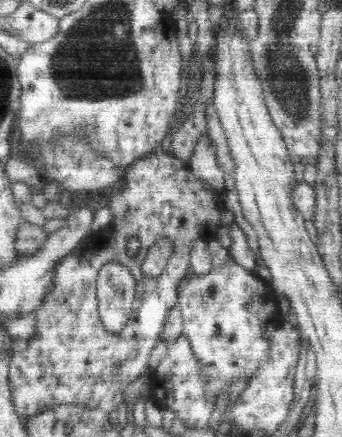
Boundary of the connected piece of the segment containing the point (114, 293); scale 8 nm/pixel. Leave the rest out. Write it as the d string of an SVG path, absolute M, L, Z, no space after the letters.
M106 263L96 277L97 304L100 323L107 332L118 333L125 328L130 321L135 302L136 279L126 267L120 263Z

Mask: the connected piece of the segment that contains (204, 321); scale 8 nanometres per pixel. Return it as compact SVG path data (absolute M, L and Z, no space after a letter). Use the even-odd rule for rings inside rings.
M232 259L219 269L203 275L189 275L180 283L177 308L183 317L183 336L188 338L192 353L200 366L201 378L205 379L204 395L208 401L217 405L217 409L225 404L220 402L220 396L226 391L229 394L230 386L241 381L246 381L247 384L252 382L260 368L270 362L272 336L286 323L277 296L270 283L260 280L255 272L236 265Z

